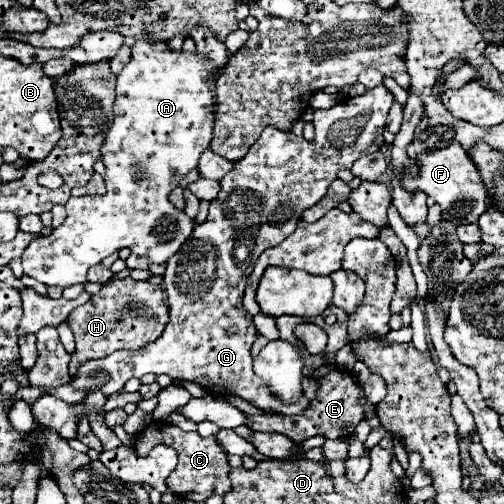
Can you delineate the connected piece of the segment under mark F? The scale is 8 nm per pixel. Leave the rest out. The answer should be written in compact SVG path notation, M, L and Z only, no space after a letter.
M457 142L449 144L443 150L421 154L417 158L417 168L419 168L417 174L405 172L405 176L401 180L401 186L407 192L425 192L435 202L439 202L441 208L443 208L443 218L445 220L453 222L455 226L473 224L473 222L479 220L481 212L485 212L485 208L487 208L485 184L481 182L475 164L471 162L467 152Z

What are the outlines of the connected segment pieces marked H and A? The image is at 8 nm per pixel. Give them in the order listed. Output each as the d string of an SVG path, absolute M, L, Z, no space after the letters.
M133 278L107 282L87 300L87 304L69 314L69 326L75 336L79 362L105 358L115 350L139 350L163 334L167 320L169 310L163 288L159 284L139 282Z
M135 36L135 44L131 48L131 60L129 64L121 70L121 74L117 76L117 98L115 98L115 104L113 104L113 114L115 114L115 120L105 136L105 142L101 146L101 160L107 168L107 174L105 174L105 184L107 184L107 192L103 196L79 196L79 198L71 198L67 202L67 220L57 228L53 230L49 236L43 236L43 238L37 238L25 248L23 252L23 268L25 268L25 274L47 284L47 286L59 286L59 288L67 288L67 286L73 286L73 284L85 284L87 282L87 270L93 266L93 264L99 264L103 258L107 258L109 254L121 250L121 248L129 248L133 254L137 256L145 256L149 262L155 262L155 264L161 264L161 262L167 262L179 248L181 244L191 236L193 228L195 228L195 222L191 218L185 216L185 212L177 210L171 202L169 202L169 192L173 188L179 186L179 180L197 166L197 160L199 156L203 154L203 150L209 148L209 142L211 142L211 136L213 136L213 122L215 122L215 100L209 92L209 80L219 76L221 70L217 64L213 64L213 60L205 58L203 54L197 54L197 52L175 52L171 50L171 46L167 42L153 42L149 36Z

